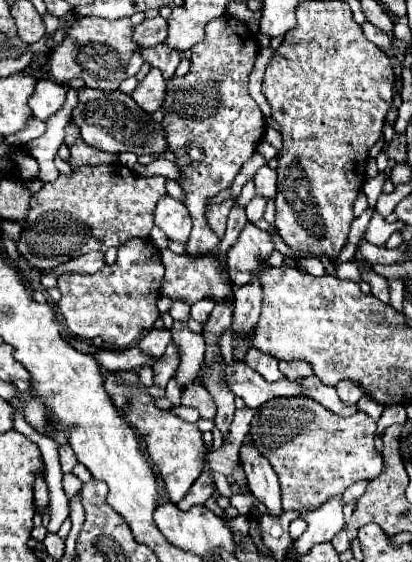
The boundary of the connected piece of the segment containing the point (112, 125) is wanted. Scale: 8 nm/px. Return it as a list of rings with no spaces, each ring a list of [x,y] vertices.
[[[93,88],[79,90],[79,102],[73,108],[73,120],[77,122],[83,140],[103,152],[133,152],[143,154],[163,154],[167,150],[167,140],[163,126],[151,118],[149,112],[137,106],[137,102],[123,92],[103,92]]]

